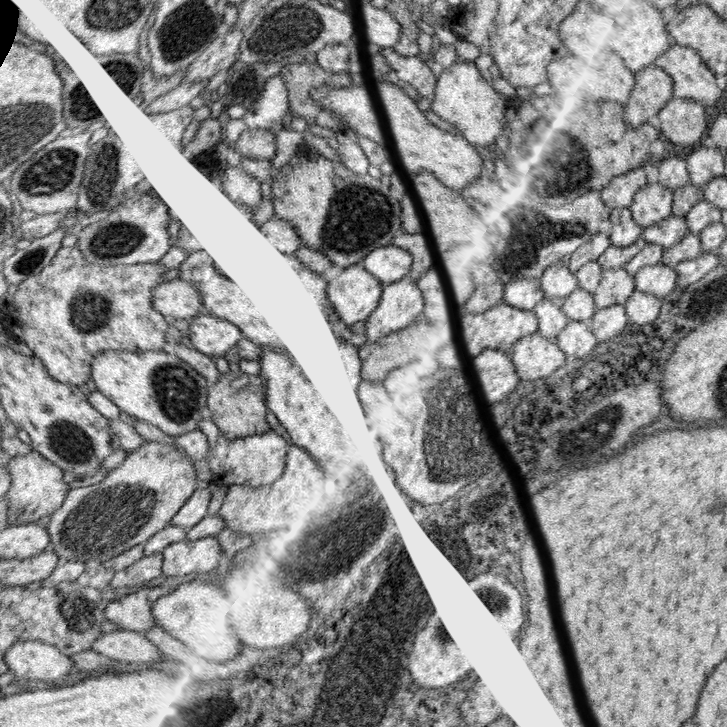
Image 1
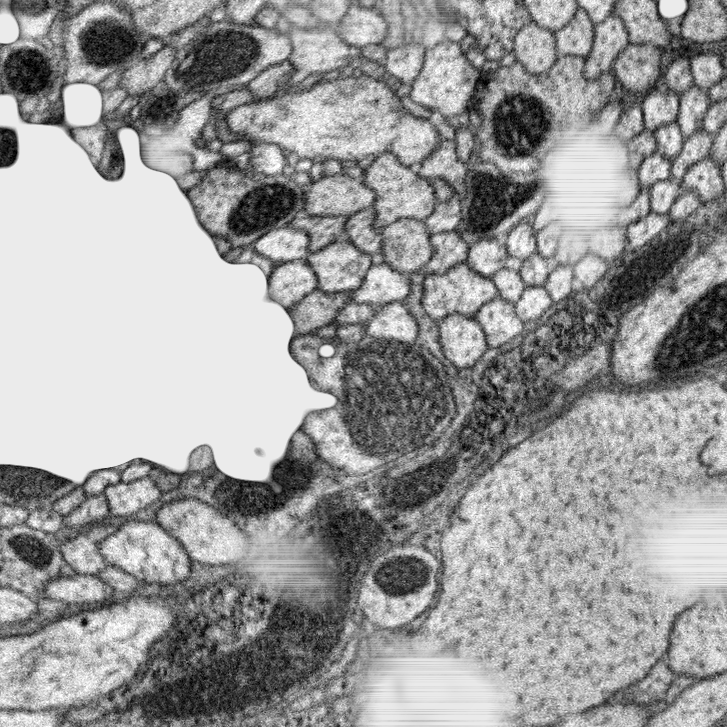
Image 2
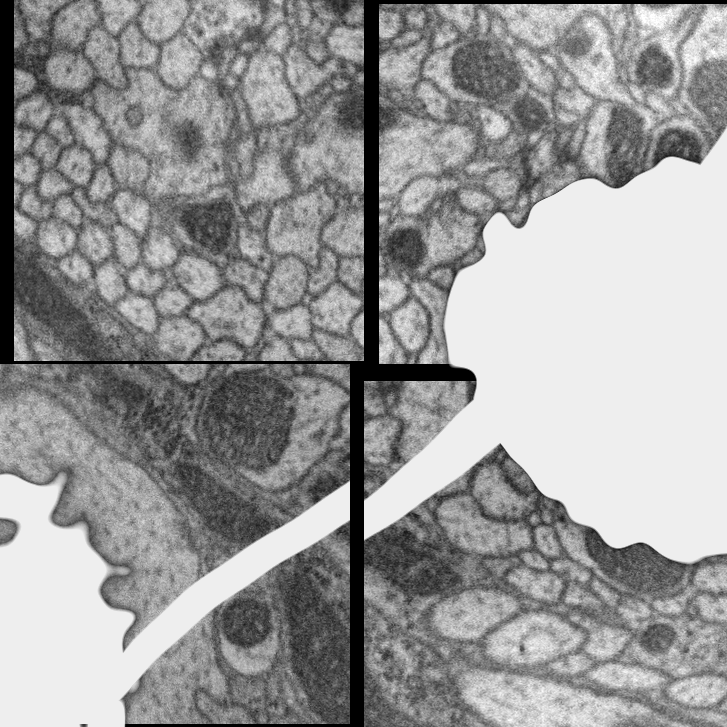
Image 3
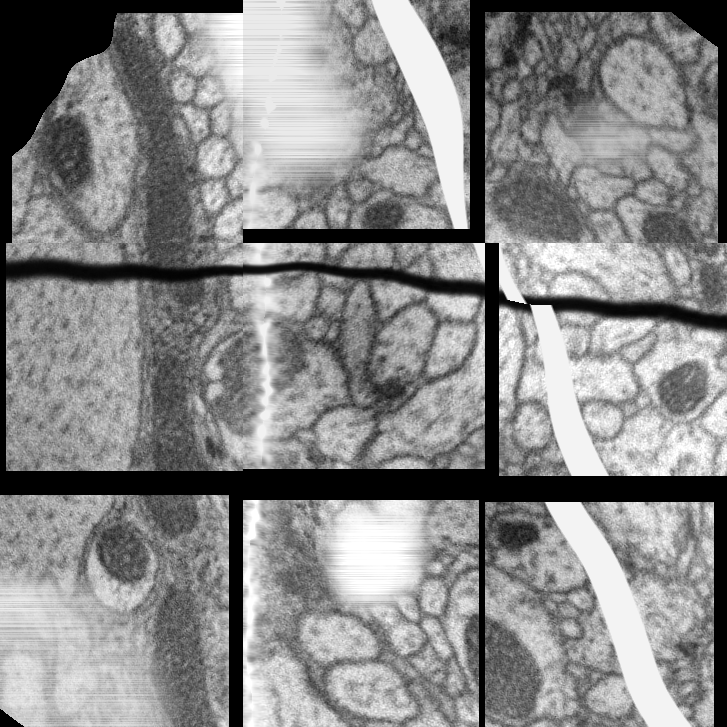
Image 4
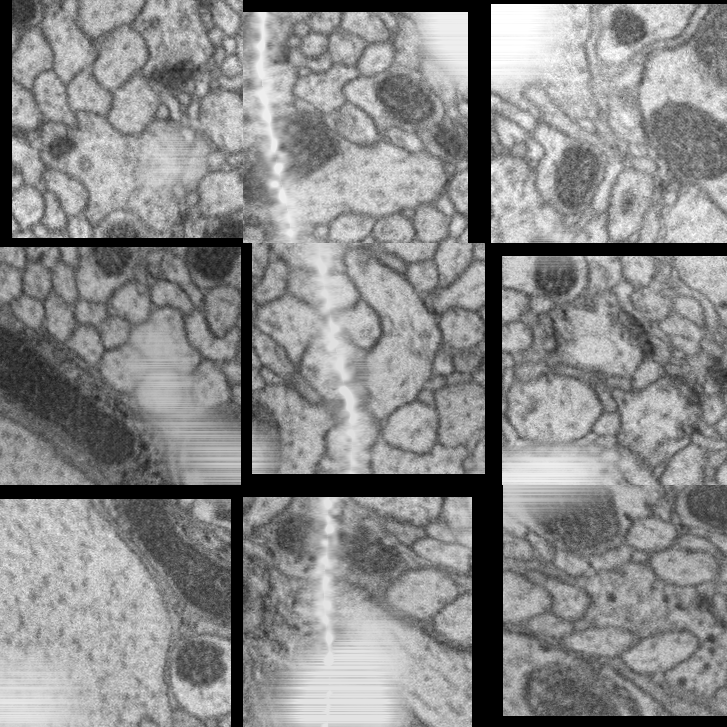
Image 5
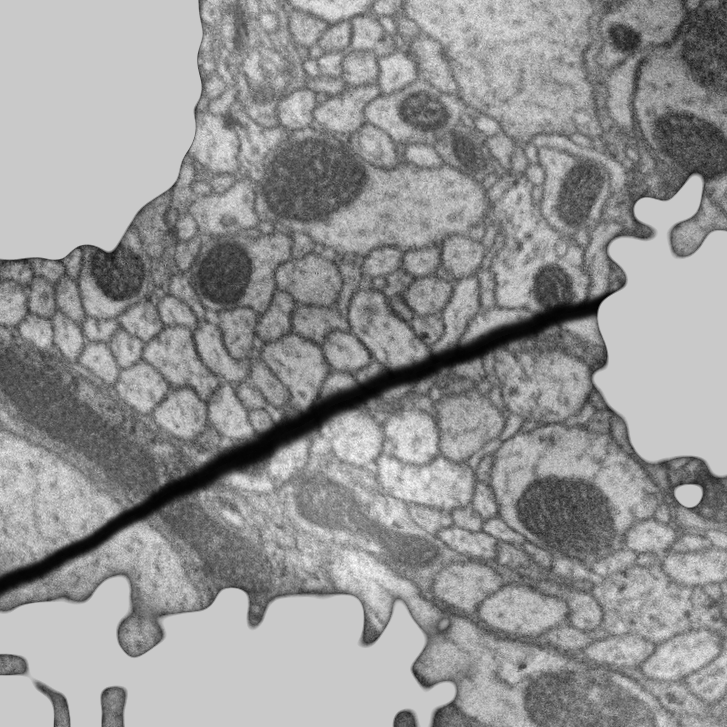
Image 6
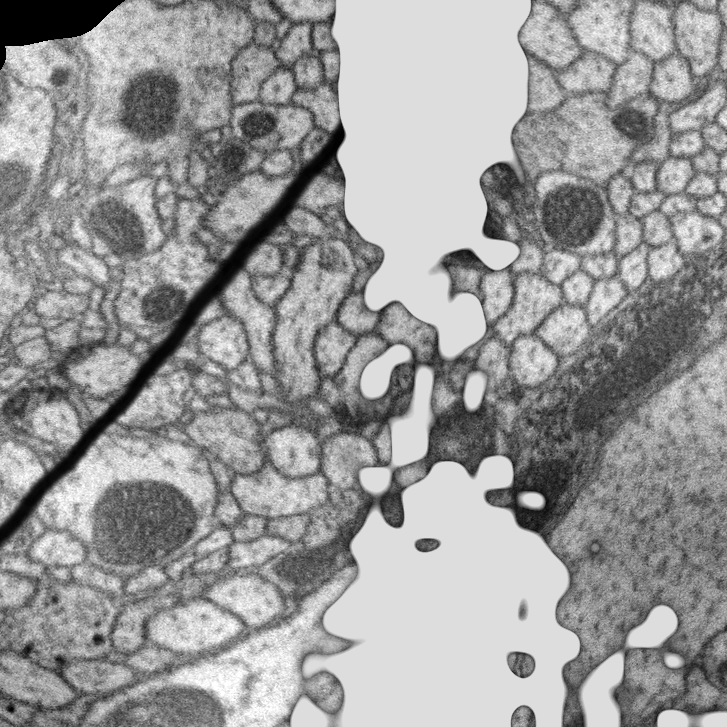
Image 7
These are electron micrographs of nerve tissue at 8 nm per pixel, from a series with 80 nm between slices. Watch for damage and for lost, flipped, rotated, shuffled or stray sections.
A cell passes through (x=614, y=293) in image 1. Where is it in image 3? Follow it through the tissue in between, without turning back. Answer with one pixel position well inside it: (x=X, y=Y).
(x=94, y=240)

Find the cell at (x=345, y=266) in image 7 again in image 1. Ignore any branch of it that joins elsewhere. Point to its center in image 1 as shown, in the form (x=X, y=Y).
(x=302, y=394)

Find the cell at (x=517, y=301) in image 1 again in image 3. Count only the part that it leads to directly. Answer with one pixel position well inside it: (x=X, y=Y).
(x=197, y=276)

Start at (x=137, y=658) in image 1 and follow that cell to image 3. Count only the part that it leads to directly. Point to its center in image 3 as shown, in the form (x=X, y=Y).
(x=614, y=676)

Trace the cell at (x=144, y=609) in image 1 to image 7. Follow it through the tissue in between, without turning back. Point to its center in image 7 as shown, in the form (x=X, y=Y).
(x=128, y=634)

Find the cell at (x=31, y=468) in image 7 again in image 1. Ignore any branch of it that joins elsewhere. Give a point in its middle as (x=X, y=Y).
(x=35, y=491)

